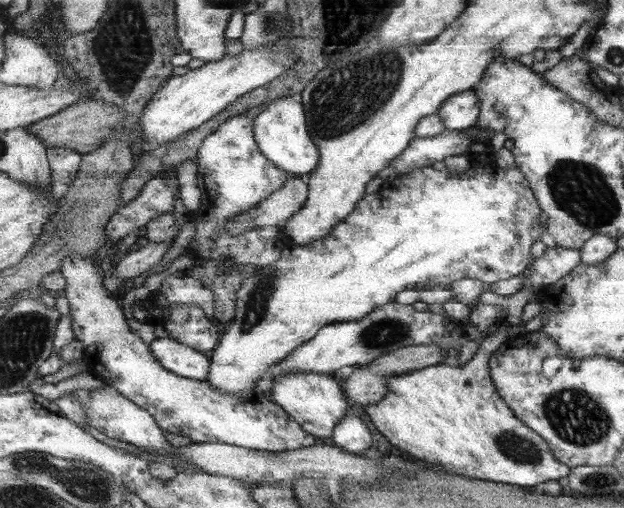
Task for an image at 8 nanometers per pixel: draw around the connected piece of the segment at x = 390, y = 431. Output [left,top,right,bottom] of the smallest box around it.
[363,329,573,490]

